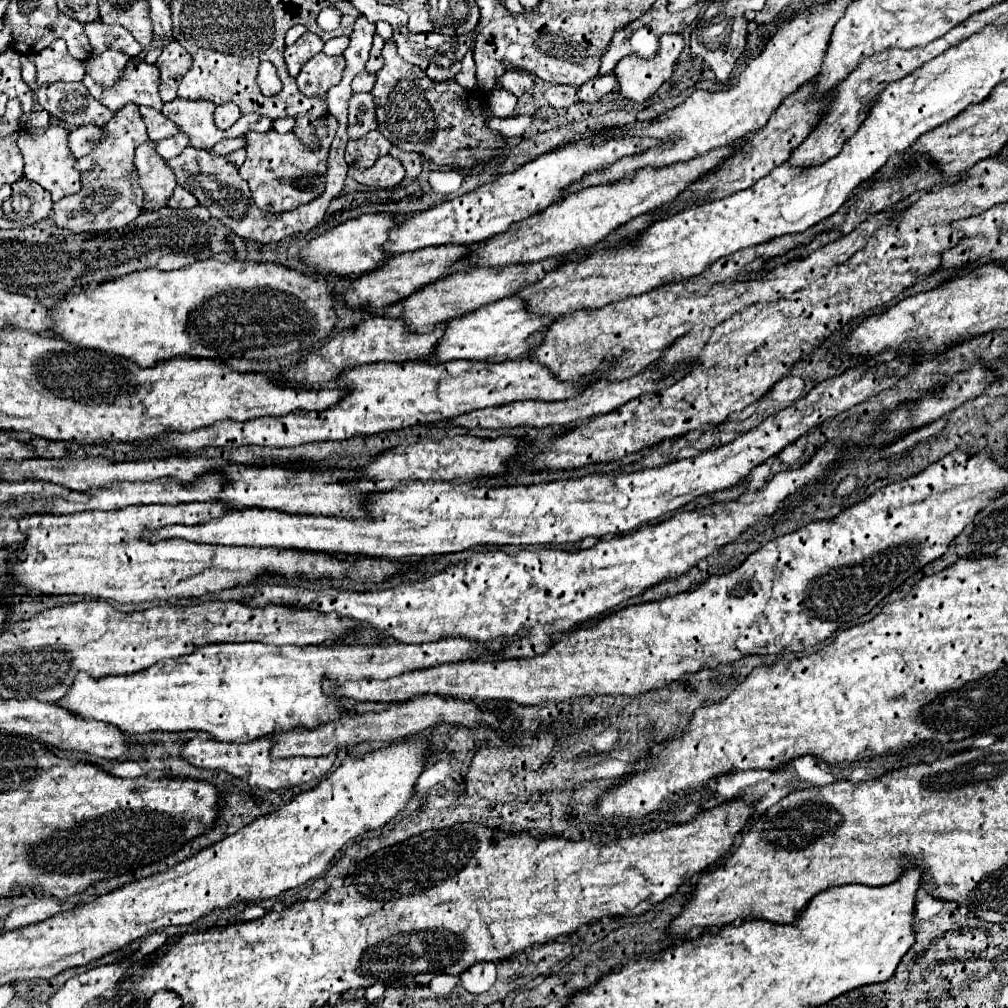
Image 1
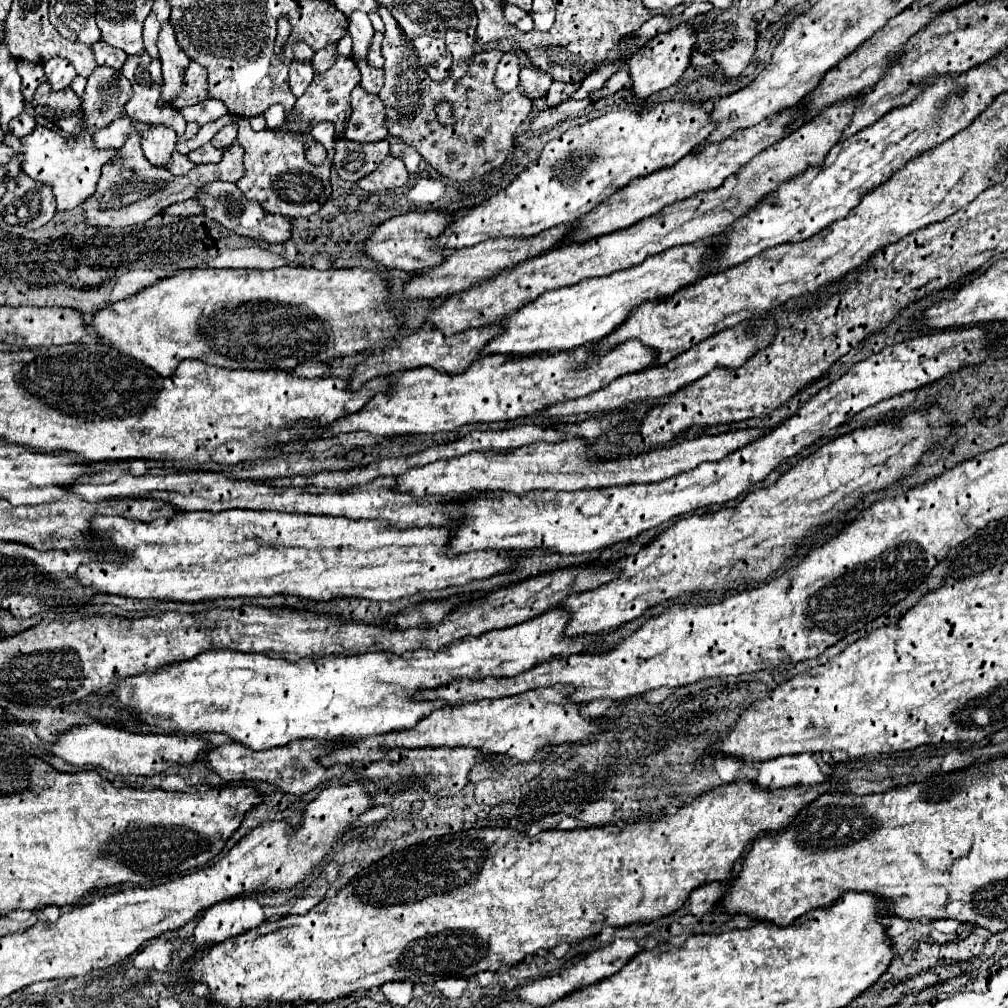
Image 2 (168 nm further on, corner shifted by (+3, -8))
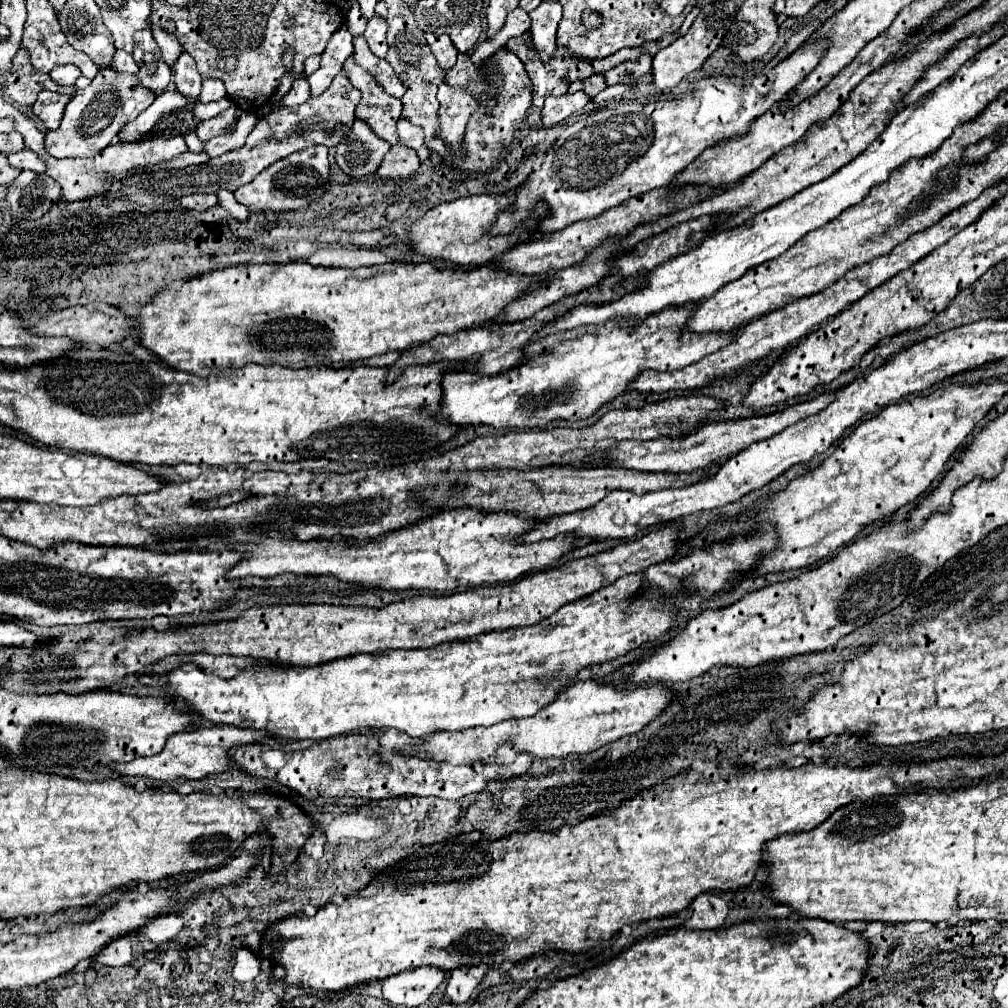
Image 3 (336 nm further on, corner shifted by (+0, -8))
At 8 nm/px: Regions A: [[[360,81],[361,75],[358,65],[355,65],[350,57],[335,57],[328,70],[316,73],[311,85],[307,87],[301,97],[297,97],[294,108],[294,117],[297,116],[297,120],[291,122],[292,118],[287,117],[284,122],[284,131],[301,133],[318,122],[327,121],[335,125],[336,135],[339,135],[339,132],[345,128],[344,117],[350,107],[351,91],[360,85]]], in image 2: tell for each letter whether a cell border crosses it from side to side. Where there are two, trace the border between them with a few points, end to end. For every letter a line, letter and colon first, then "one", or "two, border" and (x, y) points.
A: one

